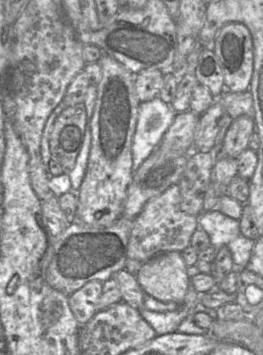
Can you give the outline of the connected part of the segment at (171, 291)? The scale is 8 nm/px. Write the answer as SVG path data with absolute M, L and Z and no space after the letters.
M181 252L160 253L142 265L136 278L145 294L180 305L191 285L187 267Z

